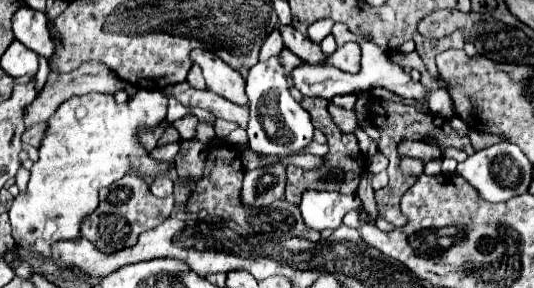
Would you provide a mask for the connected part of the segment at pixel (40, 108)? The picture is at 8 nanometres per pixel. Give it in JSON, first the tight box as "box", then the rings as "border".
{"box":[24,63,126,127],"border":[[[84,63],[84,67],[72,71],[72,73],[50,73],[42,93],[38,95],[38,99],[28,105],[24,123],[26,127],[32,127],[40,121],[50,119],[50,115],[60,107],[60,103],[68,101],[74,95],[86,95],[86,93],[114,93],[118,89],[124,89],[126,83],[120,83],[120,79],[116,79],[116,75],[112,75],[112,71],[108,71],[102,63]]]}

